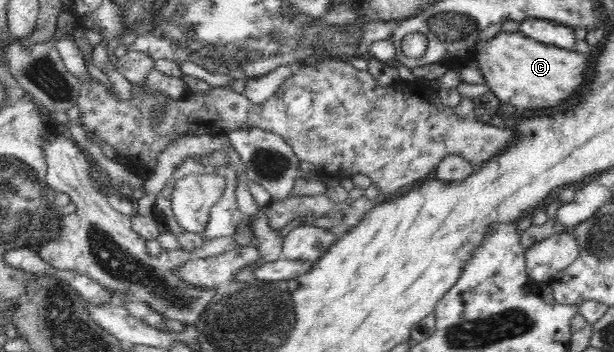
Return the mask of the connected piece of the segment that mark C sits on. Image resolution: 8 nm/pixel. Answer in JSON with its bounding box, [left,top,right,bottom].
[474,31,588,113]

